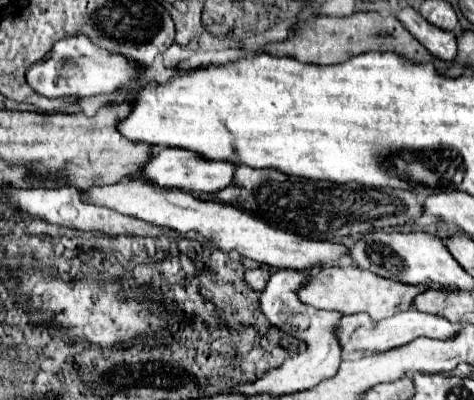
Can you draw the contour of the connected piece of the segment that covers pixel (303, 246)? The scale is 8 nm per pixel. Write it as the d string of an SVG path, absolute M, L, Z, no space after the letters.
M133 179L127 183L115 183L115 185L103 185L103 187L93 187L91 191L85 193L87 201L105 205L109 209L117 209L119 213L133 215L137 219L143 219L147 223L155 223L161 227L175 229L179 233L189 233L195 231L203 239L213 241L217 247L223 251L239 251L243 257L255 259L259 263L267 263L277 269L311 269L311 267L327 267L339 263L343 257L349 257L349 247L341 243L331 243L331 241L313 241L313 239L301 239L301 235L287 233L275 227L269 227L261 219L255 219L241 209L227 205L227 203L217 203L217 201L203 201L193 197L191 193L179 191L179 189L157 189L157 185L151 185L143 179Z

